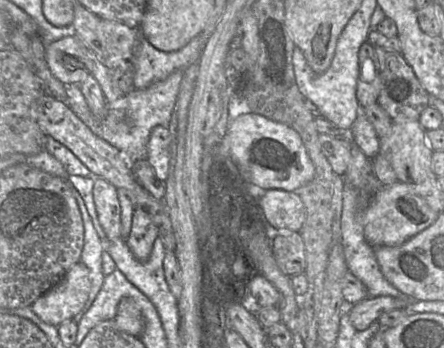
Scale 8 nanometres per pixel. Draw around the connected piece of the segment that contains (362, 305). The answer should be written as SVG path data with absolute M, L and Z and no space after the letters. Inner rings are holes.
M391 296L368 297L354 304L349 312L352 325L358 331L366 330L372 323L385 313L405 309L416 299L405 300Z

